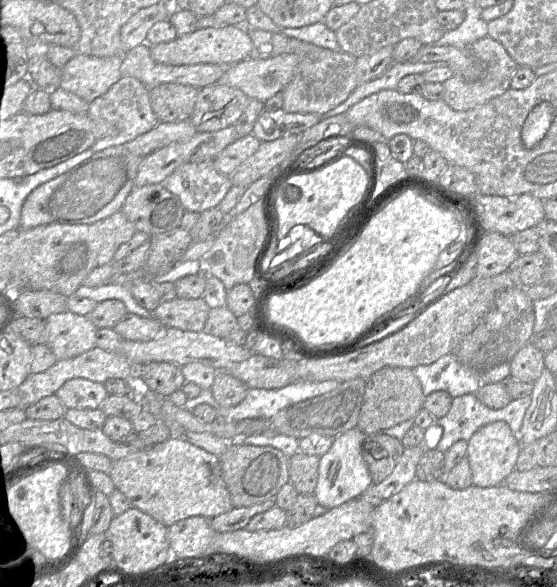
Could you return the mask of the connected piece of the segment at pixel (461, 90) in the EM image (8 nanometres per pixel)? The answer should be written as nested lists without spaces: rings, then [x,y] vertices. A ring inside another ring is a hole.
[[[489,36],[475,41],[468,49],[484,64],[485,75],[474,82],[467,82],[461,77],[453,75],[443,83],[442,101],[454,111],[472,110],[505,93],[509,89],[511,78],[518,67],[501,43]]]

